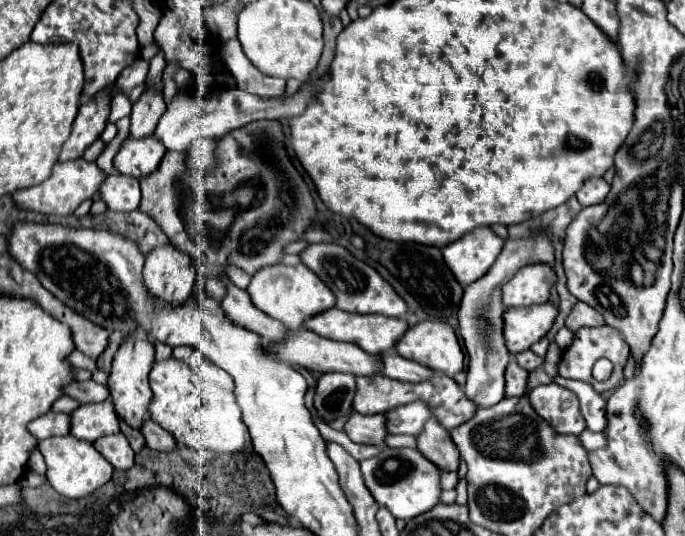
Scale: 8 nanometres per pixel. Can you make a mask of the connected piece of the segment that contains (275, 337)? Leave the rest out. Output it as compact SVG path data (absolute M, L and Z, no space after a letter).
M235 284L227 286L227 296L221 302L221 308L225 310L227 318L231 318L235 324L253 330L257 334L261 334L267 342L279 344L279 340L283 340L283 336L287 336L287 328L283 328L283 324L279 324L279 320L267 316L265 312L259 312L255 308L255 304L251 302L249 294L241 288L237 288Z

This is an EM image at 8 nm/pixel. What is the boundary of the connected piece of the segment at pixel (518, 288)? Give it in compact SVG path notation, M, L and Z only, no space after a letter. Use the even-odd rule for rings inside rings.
M529 264L523 266L505 286L503 286L503 306L531 306L545 304L549 290L555 284L555 270L549 264Z

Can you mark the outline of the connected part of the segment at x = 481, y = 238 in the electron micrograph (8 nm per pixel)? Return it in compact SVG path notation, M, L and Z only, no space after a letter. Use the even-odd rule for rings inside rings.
M475 228L459 240L443 248L443 260L457 276L459 284L467 286L479 280L503 250L503 240L489 228Z

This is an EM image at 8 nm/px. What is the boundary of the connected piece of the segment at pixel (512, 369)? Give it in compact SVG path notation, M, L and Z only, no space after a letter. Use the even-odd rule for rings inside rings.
M515 360L513 362L509 362L509 366L507 366L507 372L505 372L505 382L507 382L507 388L505 388L505 392L507 392L507 396L525 396L525 384L527 384L527 370L523 370L523 368L519 368L519 364L515 364Z

